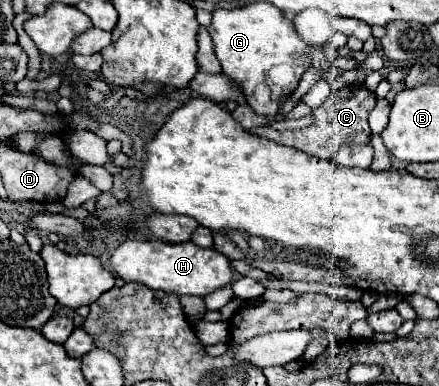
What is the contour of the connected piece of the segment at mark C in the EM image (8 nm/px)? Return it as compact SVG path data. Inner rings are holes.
M352 84L352 86L340 88L322 106L312 110L314 120L306 128L278 132L278 130L272 130L270 126L262 126L262 128L252 128L250 132L260 136L260 138L272 140L276 144L292 146L292 148L302 150L310 156L330 160L342 148L342 144L368 144L368 140L370 140L368 114L374 110L374 106L376 106L376 94L372 90L368 90L366 86L362 86L362 84Z

